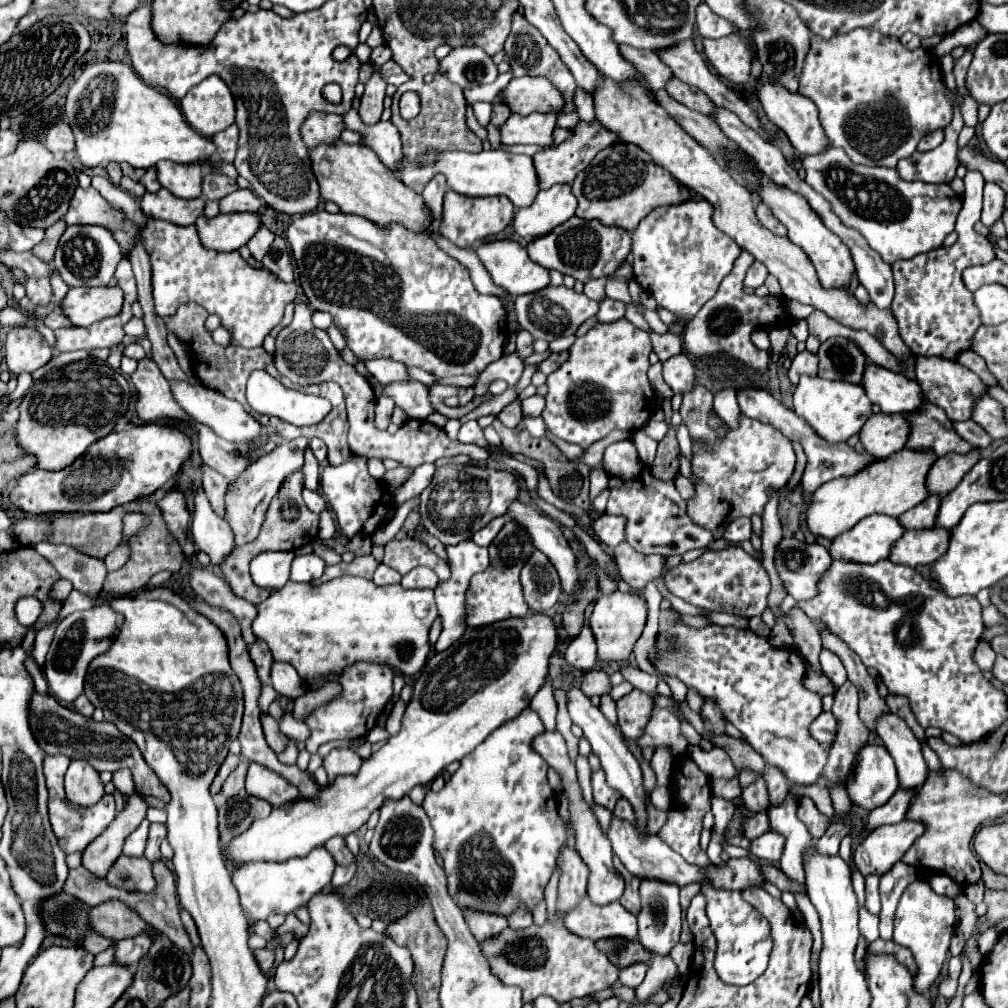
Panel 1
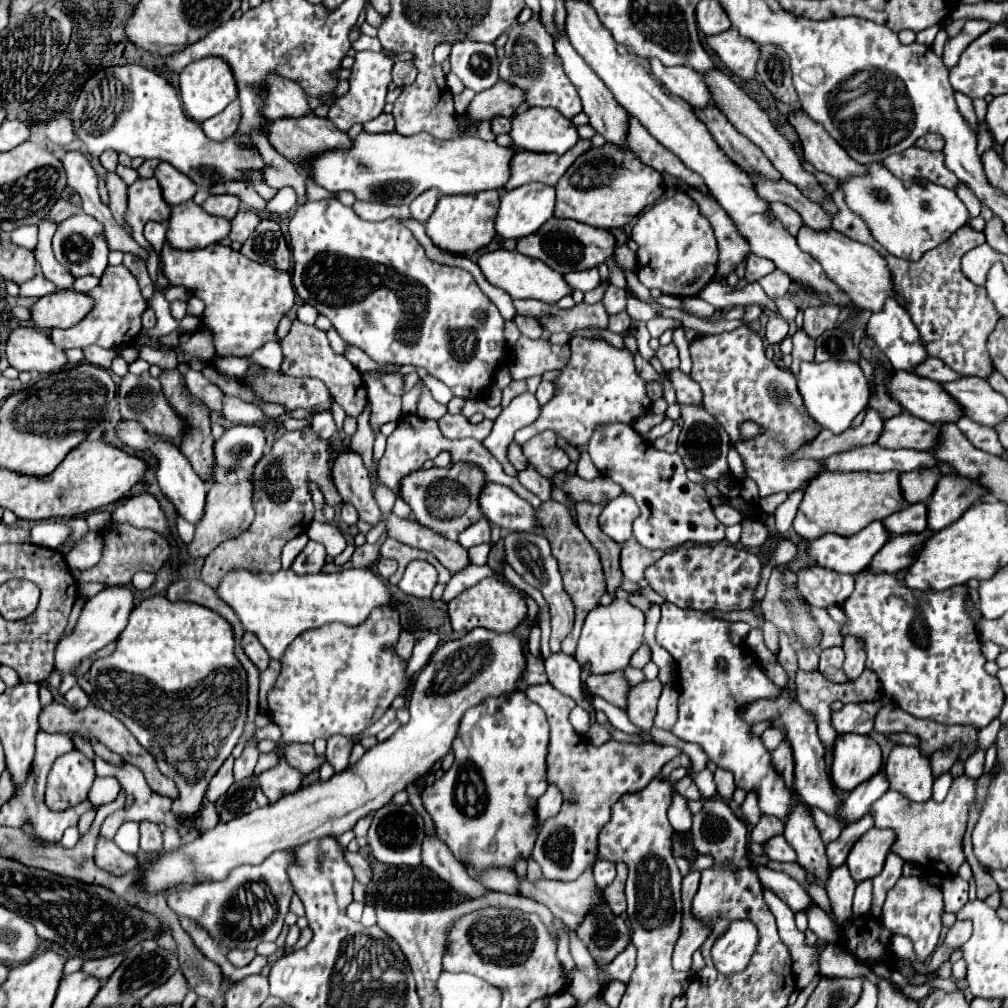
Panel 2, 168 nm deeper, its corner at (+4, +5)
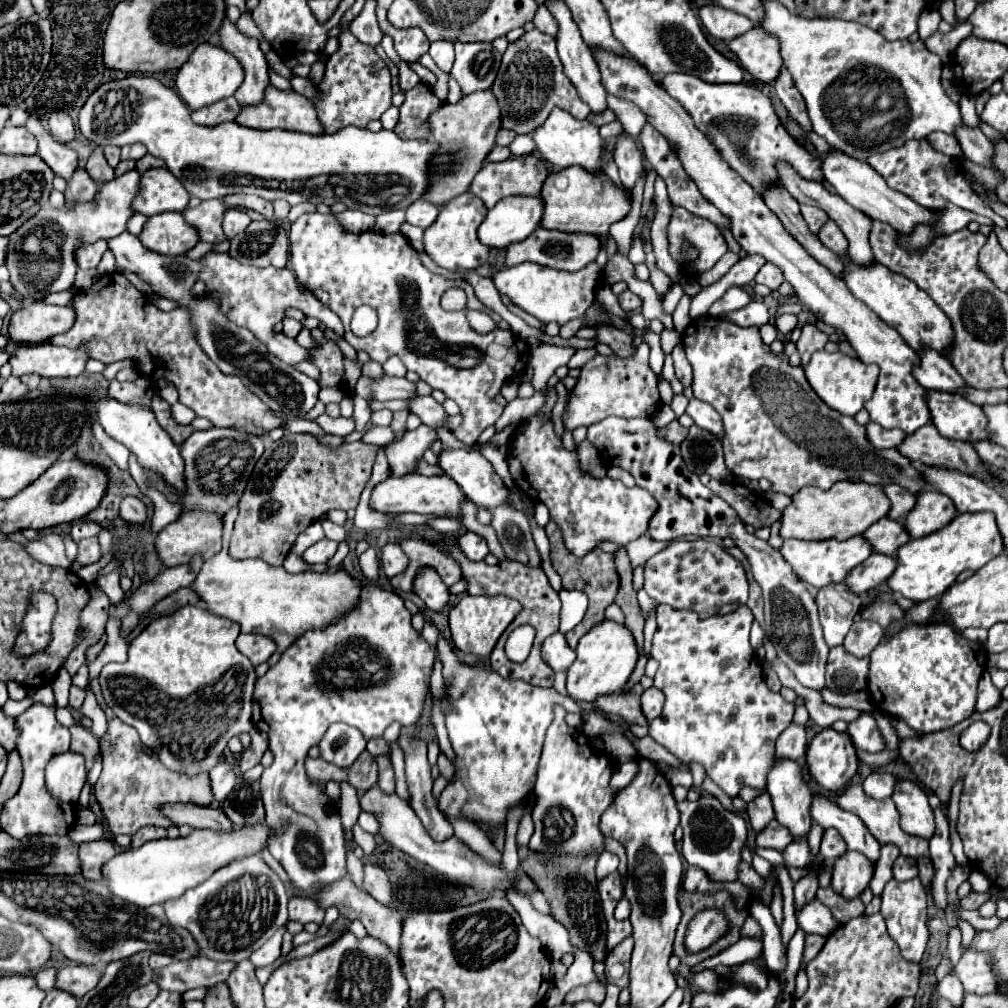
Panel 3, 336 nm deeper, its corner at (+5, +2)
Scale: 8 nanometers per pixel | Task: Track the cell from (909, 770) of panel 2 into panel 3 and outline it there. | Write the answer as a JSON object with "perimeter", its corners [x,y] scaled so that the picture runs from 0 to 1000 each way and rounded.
{"perimeter":[[[893,774],[885,786],[885,794],[893,806],[893,819],[897,819],[897,823],[901,827],[915,829],[915,831],[923,831],[927,827],[927,808],[925,808],[925,802],[921,798],[921,788],[917,786],[917,782],[911,776]]]}

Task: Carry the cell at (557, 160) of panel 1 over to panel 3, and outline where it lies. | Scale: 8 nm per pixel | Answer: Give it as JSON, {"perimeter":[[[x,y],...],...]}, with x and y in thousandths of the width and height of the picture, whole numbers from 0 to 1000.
{"perimeter":[[[530,153],[516,155],[516,157],[506,155],[506,157],[500,159],[500,161],[480,163],[478,169],[472,173],[472,177],[468,179],[466,190],[470,190],[474,196],[478,196],[484,206],[490,206],[492,200],[498,198],[498,196],[502,196],[502,194],[512,194],[512,192],[536,194],[542,177],[544,177],[544,167],[542,167],[542,161],[540,161],[540,159],[532,157]]]}

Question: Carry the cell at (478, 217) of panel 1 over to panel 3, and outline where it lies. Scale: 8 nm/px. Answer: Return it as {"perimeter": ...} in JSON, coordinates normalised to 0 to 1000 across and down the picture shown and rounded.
{"perimeter":[[[460,190],[448,198],[444,198],[442,204],[438,204],[431,222],[421,228],[423,252],[435,264],[448,268],[448,270],[474,266],[478,260],[484,258],[484,252],[486,252],[486,244],[480,244],[472,234],[472,228],[474,228],[476,220],[482,216],[482,212],[484,212],[484,206],[480,206],[480,200],[476,200],[476,196],[472,196],[468,190]]]}

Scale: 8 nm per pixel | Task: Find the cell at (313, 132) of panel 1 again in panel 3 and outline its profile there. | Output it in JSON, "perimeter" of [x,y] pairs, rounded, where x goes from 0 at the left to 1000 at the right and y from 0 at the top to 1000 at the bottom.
{"perimeter":[[[222,18],[222,26],[216,34],[220,38],[220,48],[234,56],[242,67],[242,81],[234,89],[232,97],[238,101],[238,105],[258,103],[262,99],[264,87],[268,85],[268,69],[258,42],[238,34],[226,18]]]}

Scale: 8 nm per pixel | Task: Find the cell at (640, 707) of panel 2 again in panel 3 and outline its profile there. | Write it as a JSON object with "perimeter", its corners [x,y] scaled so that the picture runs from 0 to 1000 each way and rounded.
{"perimeter":[[[647,681],[647,683],[643,683],[643,685],[637,687],[637,694],[635,694],[635,696],[637,696],[637,706],[639,706],[641,714],[647,716],[647,714],[653,712],[655,706],[657,706],[659,688],[655,688],[655,685]]]}

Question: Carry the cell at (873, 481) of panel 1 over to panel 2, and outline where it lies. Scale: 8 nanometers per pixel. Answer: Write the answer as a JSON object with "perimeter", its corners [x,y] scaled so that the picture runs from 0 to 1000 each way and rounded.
{"perimeter":[[[828,467],[816,469],[805,477],[799,485],[795,503],[787,517],[787,525],[797,535],[811,535],[818,529],[830,531],[848,531],[866,517],[876,517],[884,509],[898,503],[898,495],[892,485],[892,469],[858,469],[858,467]]]}

